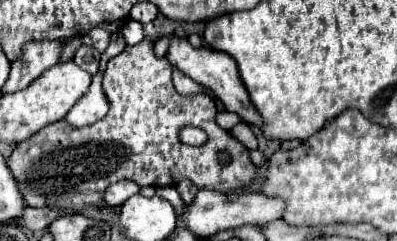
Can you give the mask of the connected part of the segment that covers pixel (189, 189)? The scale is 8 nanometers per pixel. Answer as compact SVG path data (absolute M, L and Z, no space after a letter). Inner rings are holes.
M183 179L183 181L179 181L177 185L177 193L181 195L181 199L185 201L185 203L191 203L191 199L195 197L195 191L197 191L197 187L189 181L189 179Z

